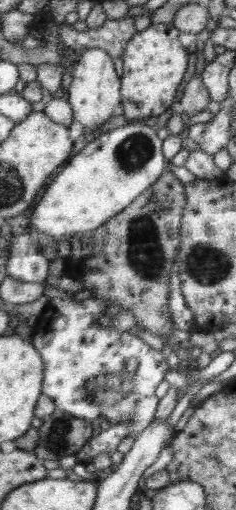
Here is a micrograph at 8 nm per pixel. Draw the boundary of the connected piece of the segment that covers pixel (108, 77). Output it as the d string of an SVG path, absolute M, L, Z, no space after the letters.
M88 48L77 58L68 88L68 101L73 109L74 122L81 123L85 131L95 131L111 116L115 104L119 104L119 76L113 70L113 60L102 48Z

